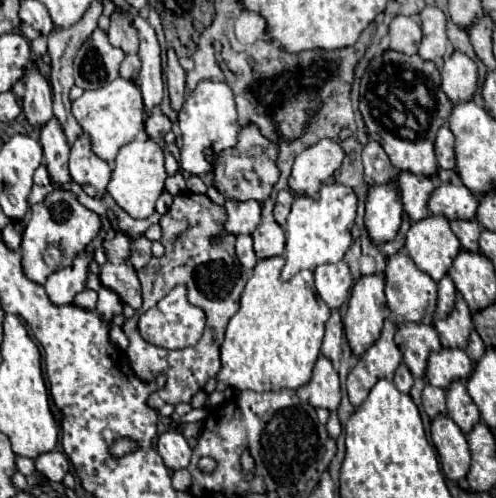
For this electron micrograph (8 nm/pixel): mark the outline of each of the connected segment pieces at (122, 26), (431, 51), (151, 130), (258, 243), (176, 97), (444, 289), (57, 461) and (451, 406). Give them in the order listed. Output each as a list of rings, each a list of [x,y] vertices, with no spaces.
[[[129,8],[129,16],[123,16],[119,12],[111,14],[111,28],[107,32],[109,42],[117,48],[121,48],[125,54],[137,54],[139,42],[137,42],[137,30],[131,26],[131,20],[135,14],[139,14],[139,10]]]
[[[425,6],[419,16],[423,28],[423,40],[419,44],[421,58],[429,58],[429,60],[443,58],[449,52],[447,16],[437,6]]]
[[[153,112],[149,118],[147,118],[147,122],[145,122],[145,134],[149,136],[149,138],[159,138],[159,136],[165,136],[167,132],[171,130],[171,122],[169,122],[169,118],[167,116],[163,116],[161,112]]]
[[[273,220],[261,222],[251,236],[253,236],[253,246],[255,246],[257,258],[271,258],[271,256],[283,254],[285,236],[283,236],[283,228],[277,222],[273,222]]]
[[[173,50],[167,52],[167,90],[169,90],[171,108],[179,112],[185,102],[185,70],[179,66]]]
[[[449,276],[439,280],[437,286],[439,286],[437,288],[437,308],[435,308],[435,318],[433,320],[447,318],[449,310],[453,310],[453,302],[455,302],[455,284]]]
[[[53,450],[47,454],[41,454],[35,460],[35,466],[41,474],[45,474],[45,478],[49,482],[63,482],[63,476],[69,472],[69,460],[65,458],[63,452]]]
[[[453,380],[447,388],[447,414],[461,426],[463,432],[473,428],[473,422],[479,422],[479,408],[467,394],[467,388],[461,380]]]

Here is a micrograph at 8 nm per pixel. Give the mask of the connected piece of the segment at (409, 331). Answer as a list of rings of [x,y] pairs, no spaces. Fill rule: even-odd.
[[[399,322],[395,342],[413,376],[423,376],[425,354],[441,346],[437,330],[431,324],[419,324],[419,322]]]

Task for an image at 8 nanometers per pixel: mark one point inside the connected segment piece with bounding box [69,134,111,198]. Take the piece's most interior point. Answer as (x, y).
(85, 167)

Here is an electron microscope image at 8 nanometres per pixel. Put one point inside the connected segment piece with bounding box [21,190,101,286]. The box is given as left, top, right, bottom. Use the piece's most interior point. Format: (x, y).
(60, 221)

